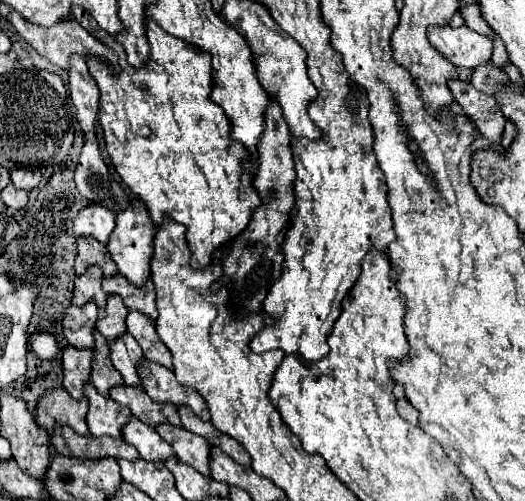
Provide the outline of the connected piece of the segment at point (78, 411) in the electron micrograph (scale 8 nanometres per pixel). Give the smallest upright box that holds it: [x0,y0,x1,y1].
[36,387,90,435]

